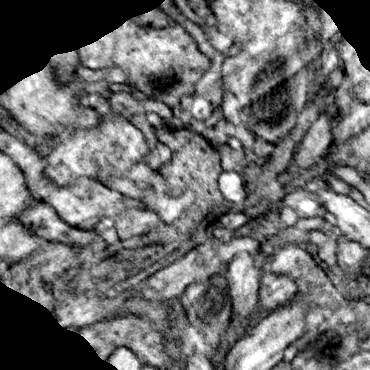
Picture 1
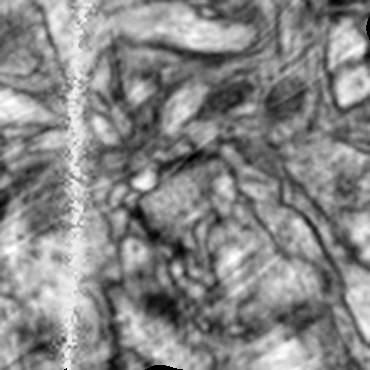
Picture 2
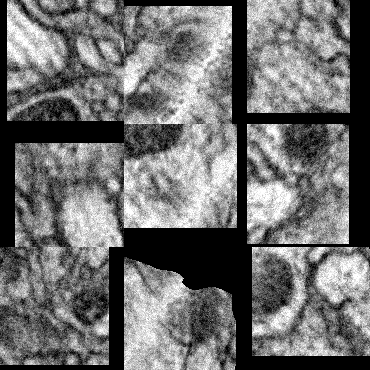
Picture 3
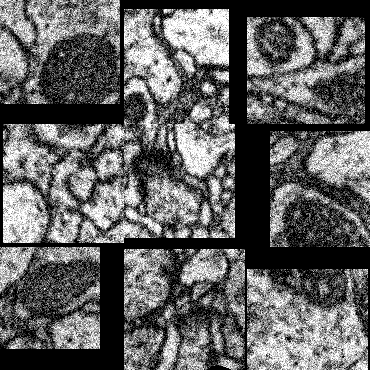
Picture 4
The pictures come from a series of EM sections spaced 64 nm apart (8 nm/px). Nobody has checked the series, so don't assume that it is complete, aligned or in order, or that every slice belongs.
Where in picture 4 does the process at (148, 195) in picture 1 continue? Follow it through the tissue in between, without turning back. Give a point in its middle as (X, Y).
(124, 158)

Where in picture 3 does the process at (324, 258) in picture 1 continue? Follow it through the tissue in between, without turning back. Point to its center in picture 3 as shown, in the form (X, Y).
(106, 6)

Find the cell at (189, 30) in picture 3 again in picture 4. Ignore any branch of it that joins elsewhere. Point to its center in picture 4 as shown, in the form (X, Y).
(129, 110)

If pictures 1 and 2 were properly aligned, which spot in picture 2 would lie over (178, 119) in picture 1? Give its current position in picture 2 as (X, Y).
(165, 254)

